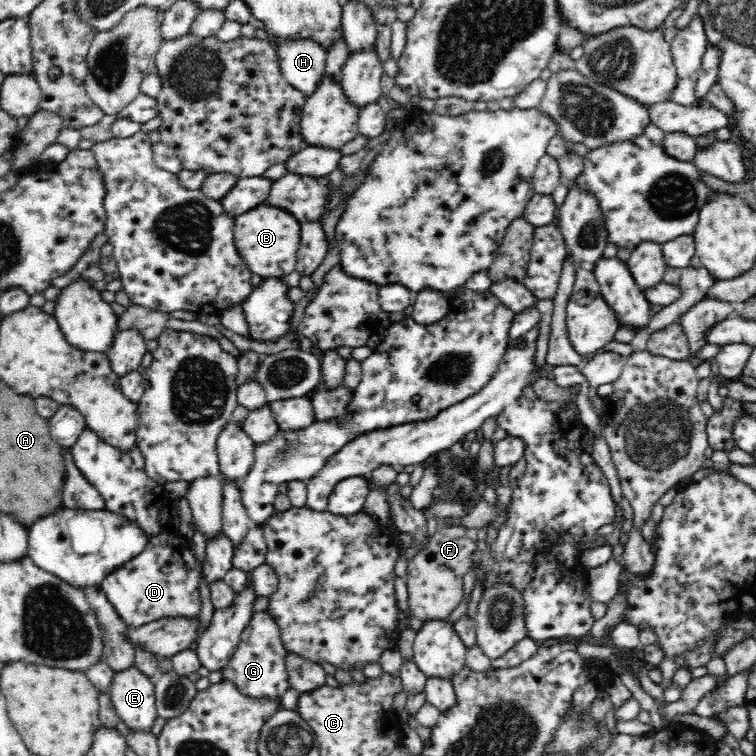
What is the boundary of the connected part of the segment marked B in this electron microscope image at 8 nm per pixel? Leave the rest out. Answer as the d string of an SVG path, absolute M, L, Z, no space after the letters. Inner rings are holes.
M265 203L245 214L235 216L233 241L247 268L263 279L282 279L297 271L297 254L301 240L300 223L294 215Z

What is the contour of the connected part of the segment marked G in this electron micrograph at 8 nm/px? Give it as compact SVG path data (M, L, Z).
M255 612L248 626L240 634L237 650L228 660L222 672L222 682L230 683L246 698L265 698L281 706L284 694L291 689L286 659L289 653L285 650L280 635L280 628L268 613Z

